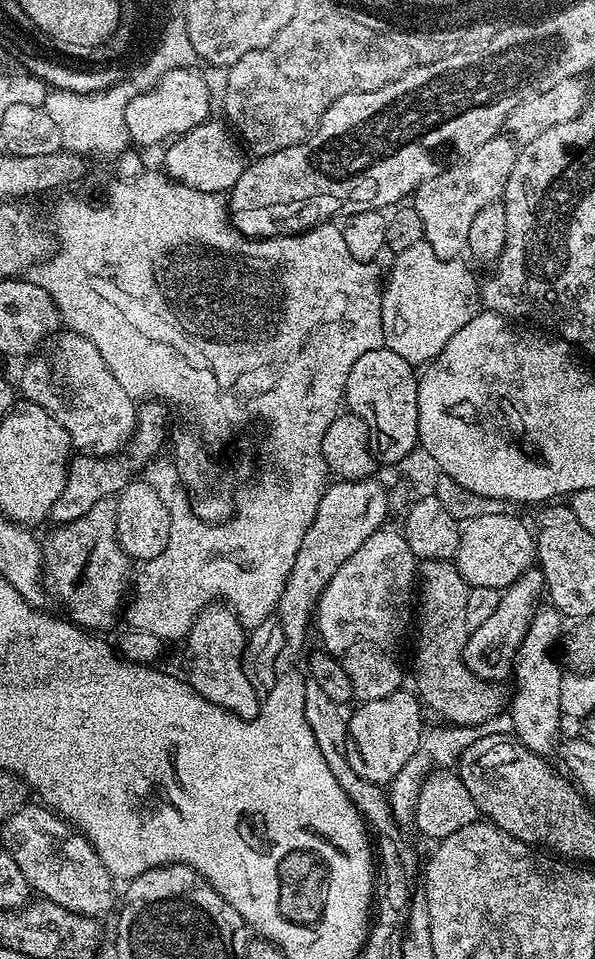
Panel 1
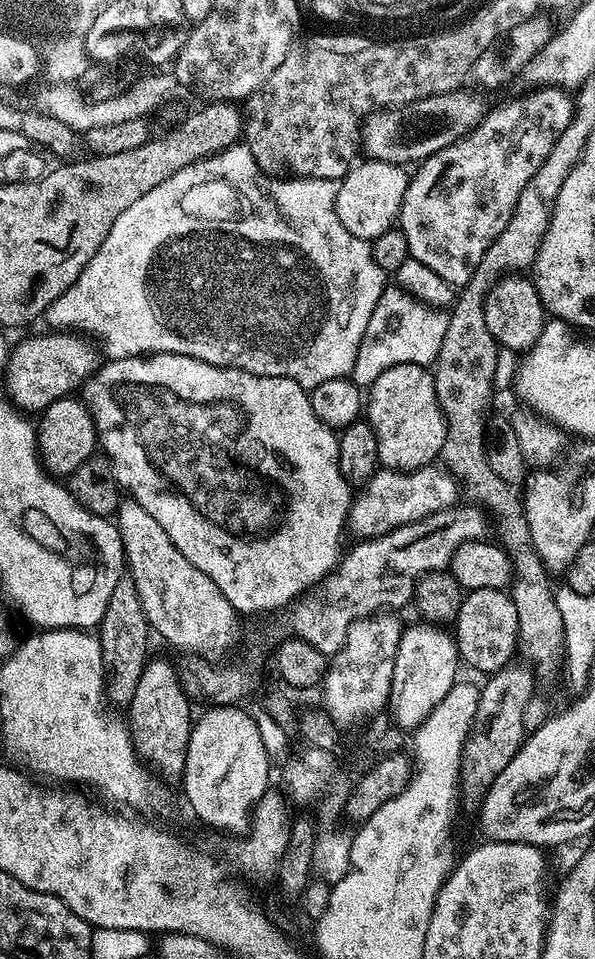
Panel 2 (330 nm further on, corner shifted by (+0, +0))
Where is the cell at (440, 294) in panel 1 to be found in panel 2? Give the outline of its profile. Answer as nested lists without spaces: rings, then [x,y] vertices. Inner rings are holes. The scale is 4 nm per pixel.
[[[399,286],[385,287],[382,298],[378,298],[378,306],[374,306],[374,314],[370,314],[366,334],[362,334],[350,379],[361,386],[370,386],[378,374],[390,370],[390,366],[435,365],[438,350],[442,350],[442,338],[446,338],[447,325],[447,311],[417,298]]]

